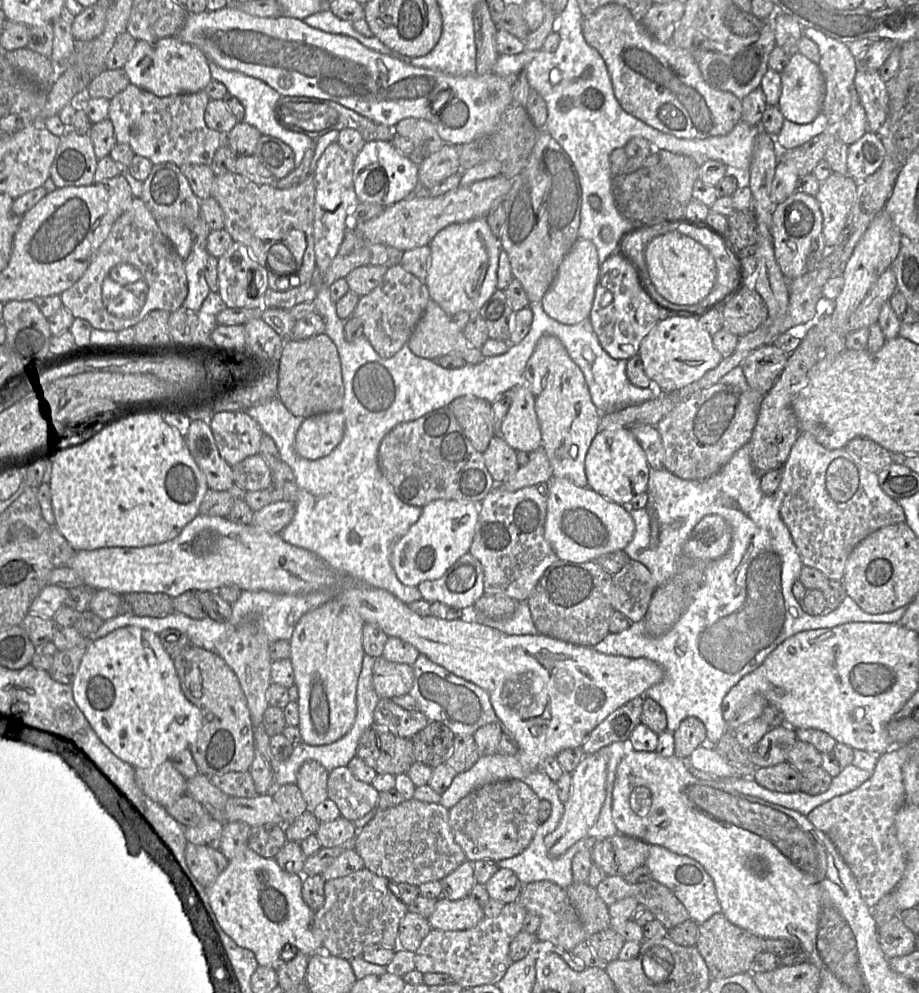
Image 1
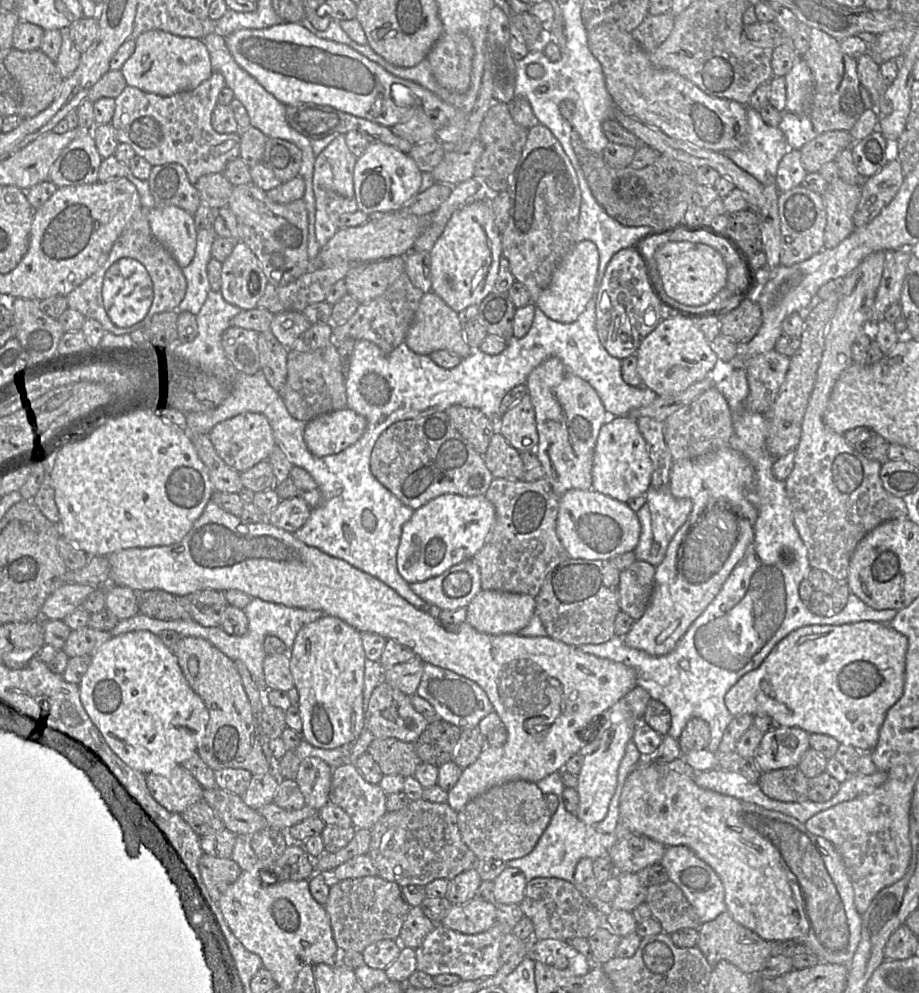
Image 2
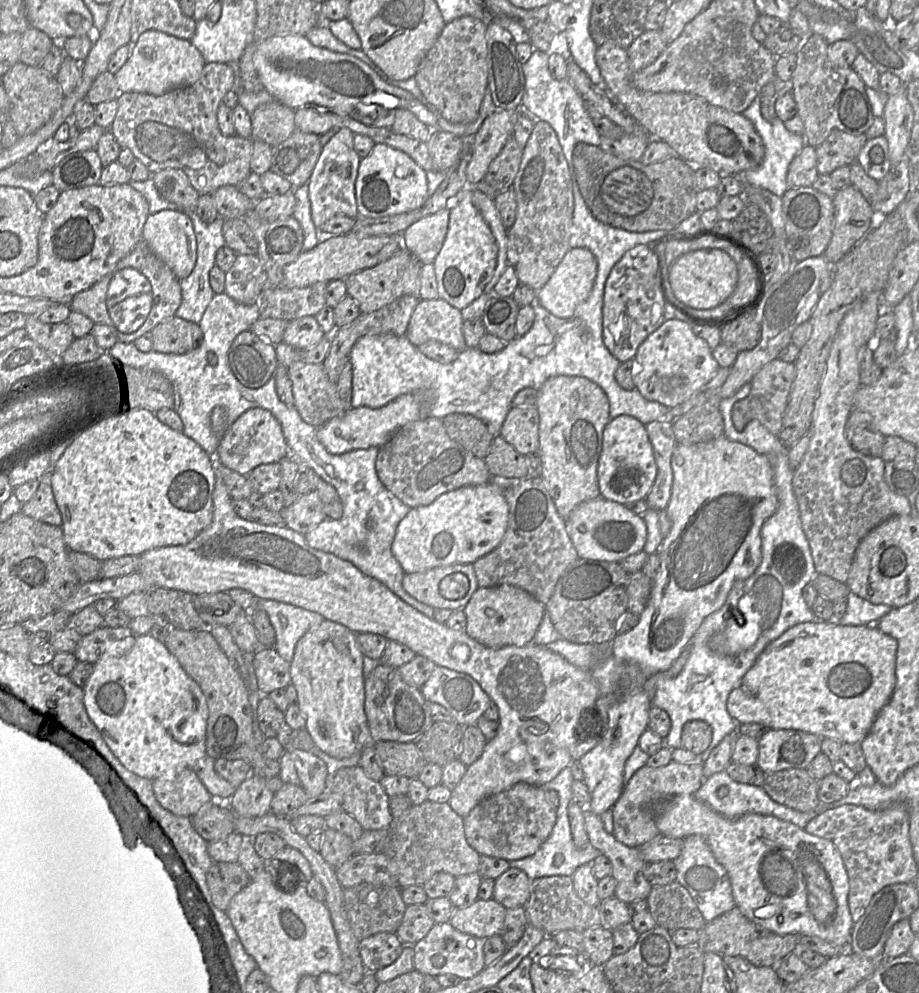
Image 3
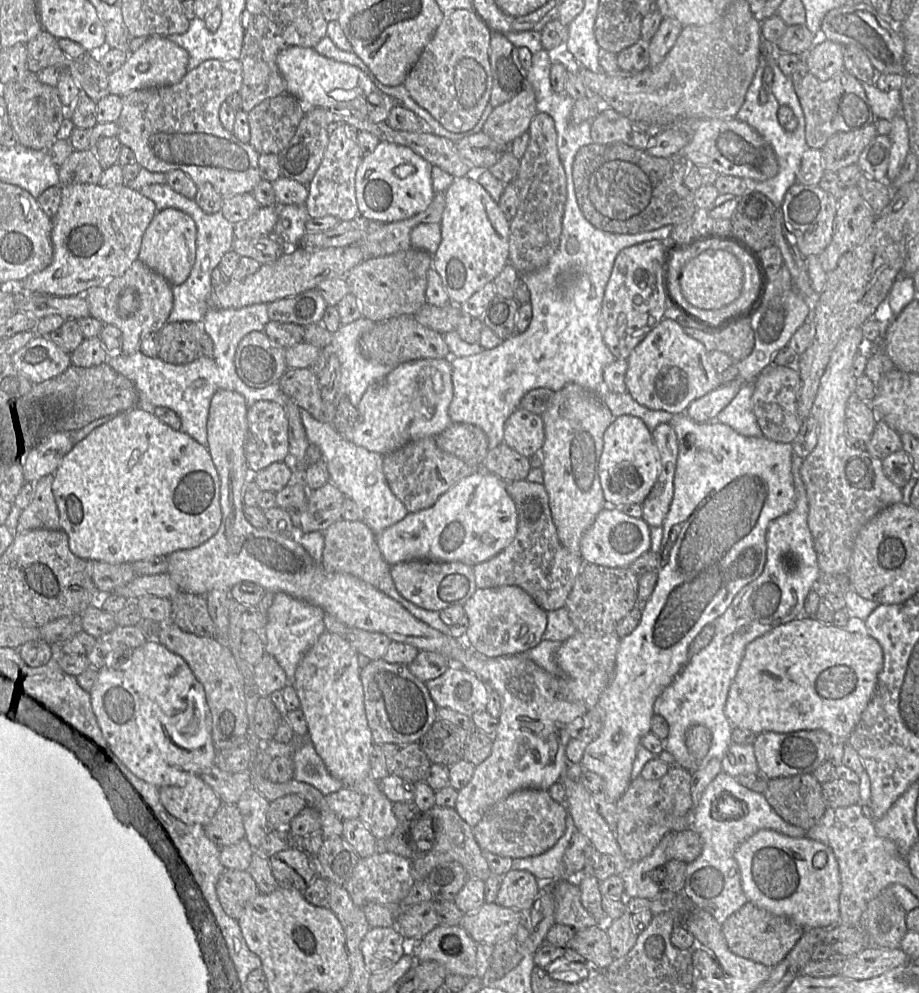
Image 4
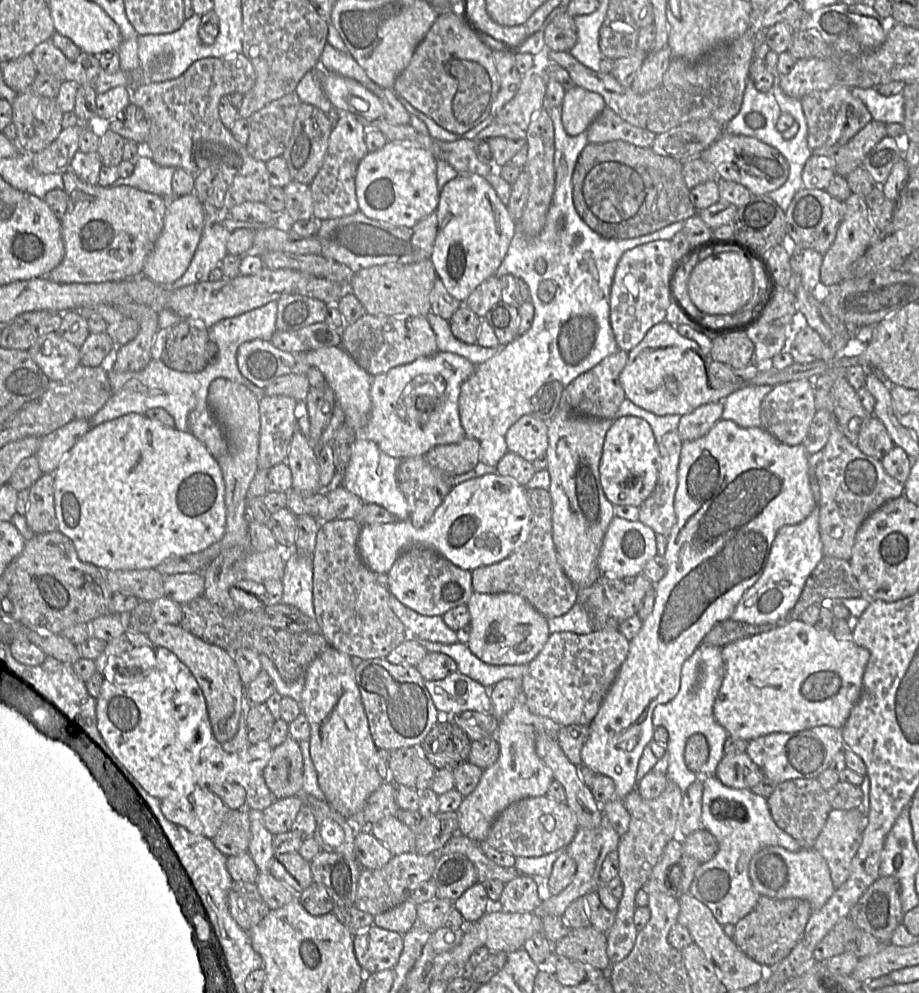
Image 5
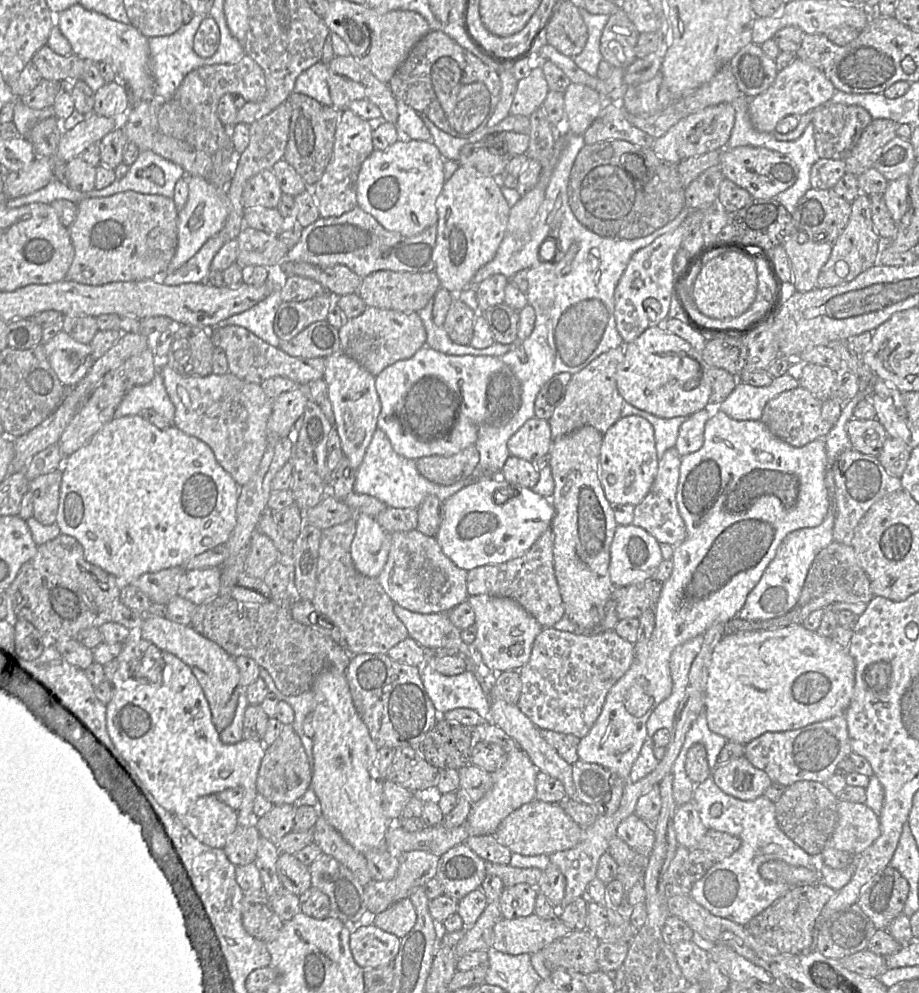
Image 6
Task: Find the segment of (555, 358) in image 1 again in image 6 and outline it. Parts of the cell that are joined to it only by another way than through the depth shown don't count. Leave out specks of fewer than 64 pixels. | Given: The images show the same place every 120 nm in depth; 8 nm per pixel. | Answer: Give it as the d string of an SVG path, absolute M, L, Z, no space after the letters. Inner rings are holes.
M583 426L552 441L549 465L554 480L554 492L550 501L554 508L551 528L554 533L553 563L559 591L565 608L565 616L577 625L580 632L599 630L604 608L614 588L610 580L610 546L617 523L612 505L607 500L599 478L599 460L603 436L592 426Z

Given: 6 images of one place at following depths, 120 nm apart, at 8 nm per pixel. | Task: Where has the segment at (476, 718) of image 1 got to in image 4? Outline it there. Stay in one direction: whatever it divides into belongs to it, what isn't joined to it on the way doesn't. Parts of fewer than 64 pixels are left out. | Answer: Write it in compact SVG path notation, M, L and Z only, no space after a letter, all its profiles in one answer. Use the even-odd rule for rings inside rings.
M450 665L441 676L425 684L438 708L449 708L469 717L486 711L489 687L460 665Z

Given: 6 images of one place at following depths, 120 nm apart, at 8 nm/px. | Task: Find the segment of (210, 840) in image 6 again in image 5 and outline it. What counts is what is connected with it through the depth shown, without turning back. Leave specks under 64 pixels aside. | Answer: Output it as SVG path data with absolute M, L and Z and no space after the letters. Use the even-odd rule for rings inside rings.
M196 787L179 800L161 800L161 809L169 821L210 839L230 810L208 787Z

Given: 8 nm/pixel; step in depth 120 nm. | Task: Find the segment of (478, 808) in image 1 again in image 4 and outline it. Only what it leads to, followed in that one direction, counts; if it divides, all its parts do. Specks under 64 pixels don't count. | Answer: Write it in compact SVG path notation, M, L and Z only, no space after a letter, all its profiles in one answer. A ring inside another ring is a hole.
M521 789L491 806L480 822L472 828L472 833L482 849L510 859L534 857L551 849L566 830L567 809L564 804L555 802L545 790Z

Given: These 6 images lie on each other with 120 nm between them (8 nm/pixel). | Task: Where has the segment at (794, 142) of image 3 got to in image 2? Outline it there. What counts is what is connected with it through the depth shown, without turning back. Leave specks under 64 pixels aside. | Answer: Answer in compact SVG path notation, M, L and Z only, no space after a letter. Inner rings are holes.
M746 107L748 140L739 149L724 154L763 186L776 184L778 165L789 150L779 127L767 125L759 111Z

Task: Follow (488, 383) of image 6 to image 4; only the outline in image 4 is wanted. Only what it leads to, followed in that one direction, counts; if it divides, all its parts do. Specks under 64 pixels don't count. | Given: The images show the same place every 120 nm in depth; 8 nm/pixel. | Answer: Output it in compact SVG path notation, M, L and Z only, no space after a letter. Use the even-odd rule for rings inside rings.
M451 358L419 359L399 364L381 381L370 385L357 409L359 423L344 437L382 455L427 436L436 436L453 422L449 406L453 399Z

